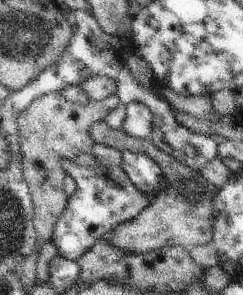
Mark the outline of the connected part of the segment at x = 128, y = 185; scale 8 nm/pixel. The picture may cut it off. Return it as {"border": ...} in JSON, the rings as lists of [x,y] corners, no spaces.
{"border":[[[67,159],[61,162],[61,166],[76,182],[76,192],[68,198],[67,208],[56,222],[51,238],[58,253],[66,258],[83,256],[105,233],[134,219],[161,191],[168,188],[168,180],[163,176],[156,191],[149,194],[140,191],[120,166],[107,168],[97,164],[94,167],[82,167]]]}

